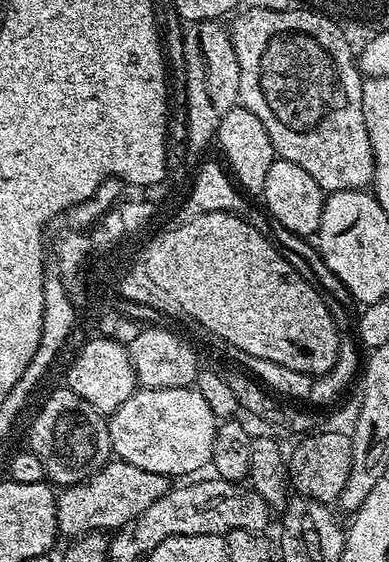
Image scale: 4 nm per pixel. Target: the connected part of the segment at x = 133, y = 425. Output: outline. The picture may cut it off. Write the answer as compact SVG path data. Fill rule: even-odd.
M196 387L187 389L143 389L127 399L108 418L109 443L112 452L120 460L132 463L143 471L158 473L170 479L185 479L197 475L201 468L208 466L213 459L213 440L217 434L218 418L214 417L207 399L199 395Z

